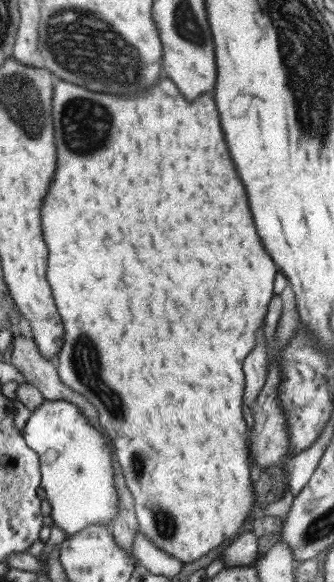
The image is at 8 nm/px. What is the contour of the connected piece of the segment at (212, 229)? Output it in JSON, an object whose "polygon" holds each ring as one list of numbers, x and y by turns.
{"polygon":[[165,75,159,77,159,82,155,82,151,90,143,90,143,94,119,96,123,100,111,94,89,92,59,79,54,79,52,88,51,120,57,158,54,176,40,206,40,220,42,239,48,250,46,281,63,327,64,343,57,354,56,373,67,388,84,396,95,407,98,424,112,442,124,483,133,498,138,530,182,565,191,563,217,548,225,538,233,536,251,514,255,502,249,479,247,426,241,413,244,393,241,362,255,344,255,332,264,324,263,316,266,315,267,302,274,295,272,284,278,268,271,256,265,254,257,238,245,190,227,154,211,94,201,94,188,101]]}

